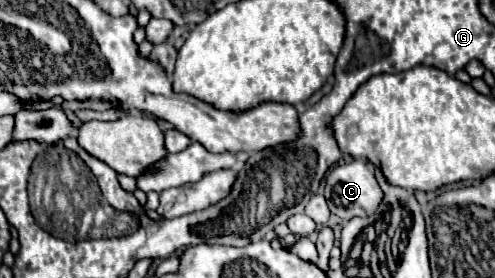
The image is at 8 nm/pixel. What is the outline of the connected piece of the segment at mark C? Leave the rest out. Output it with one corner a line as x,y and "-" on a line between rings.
352,160
352,162
344,162
340,166
334,166
326,174
324,196
326,196
328,208
330,208
332,214
336,214
342,220
350,220
354,216
370,216
370,214
374,214
376,208
380,206
382,198
384,198
384,192
378,186
374,170
364,160

